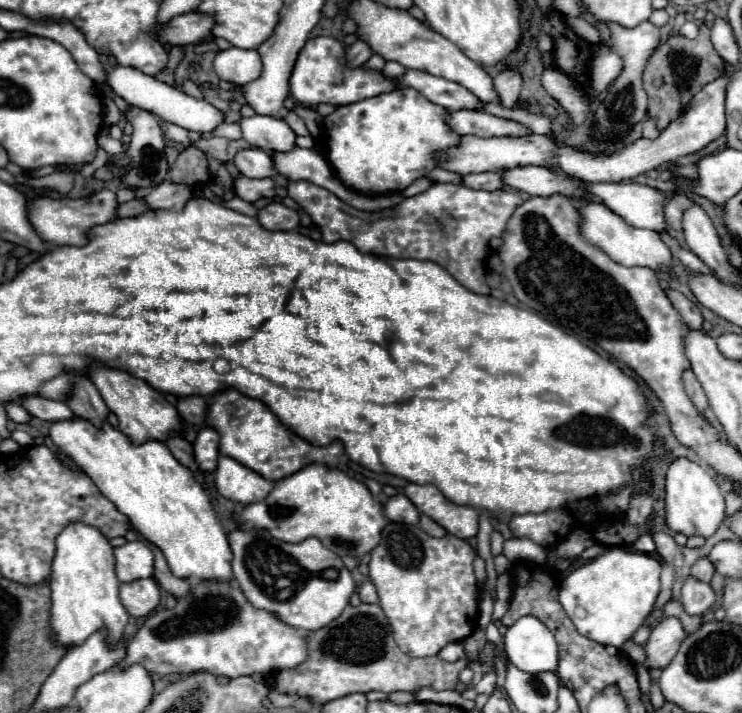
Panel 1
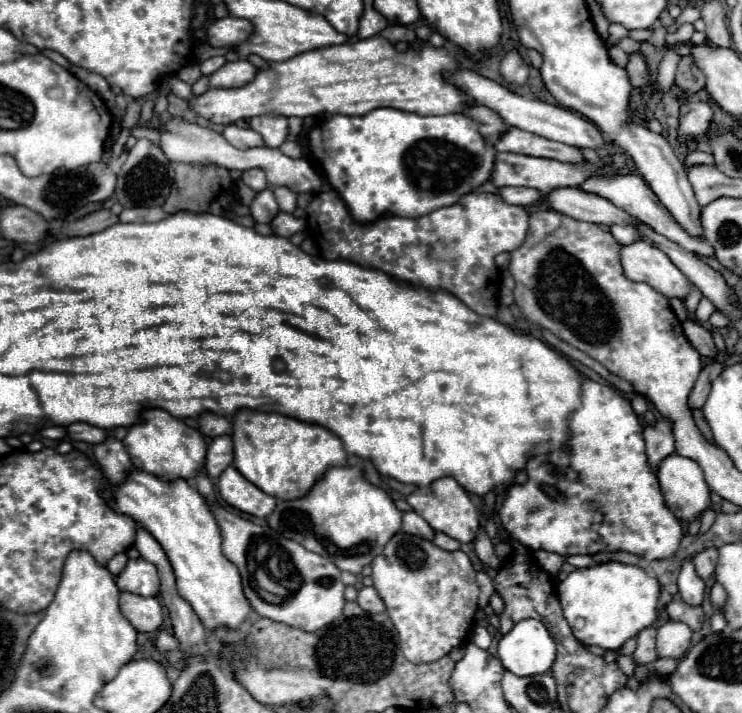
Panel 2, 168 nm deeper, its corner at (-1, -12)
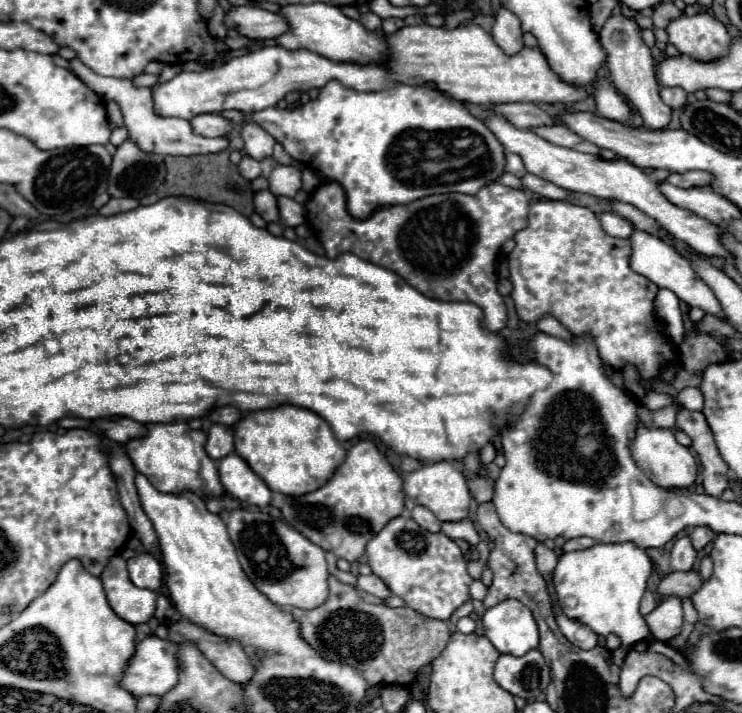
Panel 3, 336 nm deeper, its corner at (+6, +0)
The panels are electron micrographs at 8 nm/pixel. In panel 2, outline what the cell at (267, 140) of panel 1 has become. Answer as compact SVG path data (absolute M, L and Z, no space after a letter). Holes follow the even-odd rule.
M235 124L225 126L223 136L235 148L255 148L255 146L263 146L265 144L265 140L263 140L263 136L259 132L255 132L251 128L239 128Z

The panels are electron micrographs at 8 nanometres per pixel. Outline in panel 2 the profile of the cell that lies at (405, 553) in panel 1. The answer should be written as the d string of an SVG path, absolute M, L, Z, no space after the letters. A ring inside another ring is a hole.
M397 532L385 546L385 550L375 556L373 564L373 586L381 600L387 606L387 614L399 632L399 644L403 650L403 656L413 662L413 664L429 664L445 654L449 654L453 648L459 648L467 644L471 626L473 626L473 616L477 610L477 596L479 596L479 586L475 582L475 568L471 570L471 560L465 552L455 550L455 552L445 552L441 548L435 548L429 540L423 540L419 536L411 536L405 532Z

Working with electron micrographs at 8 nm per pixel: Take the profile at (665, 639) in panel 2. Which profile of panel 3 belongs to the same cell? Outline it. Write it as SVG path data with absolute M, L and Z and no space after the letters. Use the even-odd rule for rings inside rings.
M668 596L668 598L664 598L664 600L646 616L646 622L648 622L650 632L652 632L652 636L654 636L656 640L668 642L668 640L672 640L674 636L678 636L680 630L682 630L682 622L684 622L680 598L678 598L678 596Z

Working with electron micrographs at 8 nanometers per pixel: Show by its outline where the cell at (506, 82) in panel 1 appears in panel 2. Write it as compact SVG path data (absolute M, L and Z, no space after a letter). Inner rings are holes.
M517 50L503 56L499 72L507 86L523 86L529 78L529 66L525 64L521 52L517 52Z

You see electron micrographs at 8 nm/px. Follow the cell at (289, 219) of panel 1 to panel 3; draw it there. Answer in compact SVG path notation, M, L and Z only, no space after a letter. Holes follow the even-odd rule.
M278 196L278 208L280 208L280 222L282 226L300 226L306 220L306 208L304 204L298 204L294 198Z

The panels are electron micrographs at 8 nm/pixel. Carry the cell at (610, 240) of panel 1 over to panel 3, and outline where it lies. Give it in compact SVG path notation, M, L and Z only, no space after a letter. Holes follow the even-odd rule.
M636 230L632 236L632 258L630 258L630 266L646 276L648 280L652 280L658 288L668 288L672 290L682 302L686 302L688 306L696 306L700 310L704 310L706 314L712 314L716 318L722 318L726 320L724 312L722 312L722 306L718 302L718 298L714 296L712 288L708 284L704 284L704 280L696 274L696 270L692 268L690 260L684 258L672 244L668 244L666 240L654 236L654 234L648 234L648 232L642 232L642 230Z

